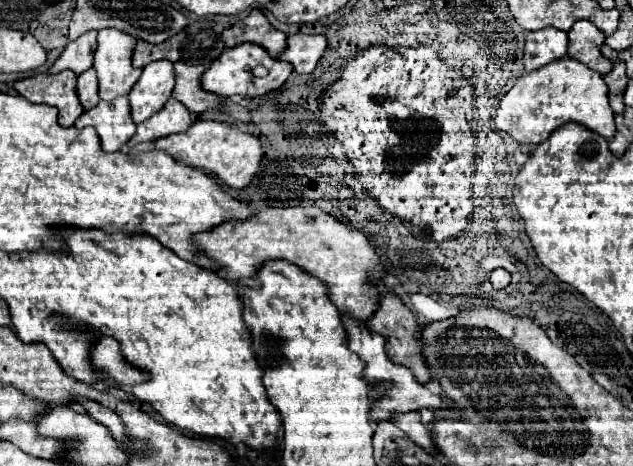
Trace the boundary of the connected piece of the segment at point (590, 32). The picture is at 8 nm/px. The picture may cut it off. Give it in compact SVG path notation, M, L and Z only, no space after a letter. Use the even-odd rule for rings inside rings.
M579 20L573 24L569 34L569 56L587 64L591 70L599 74L607 74L613 66L611 60L601 56L601 44L605 40L605 34L587 20Z

